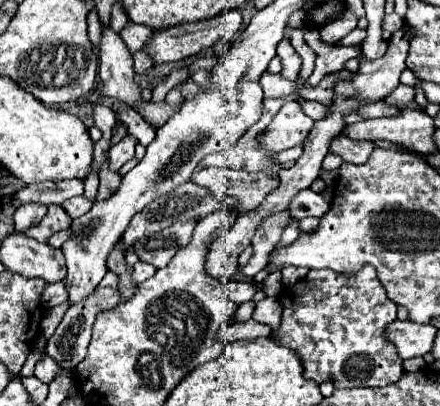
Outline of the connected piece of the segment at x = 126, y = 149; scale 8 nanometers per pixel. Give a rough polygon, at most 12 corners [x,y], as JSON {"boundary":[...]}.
{"boundary":[[124,136],[110,148],[108,166],[120,170],[130,158],[138,140]]}

